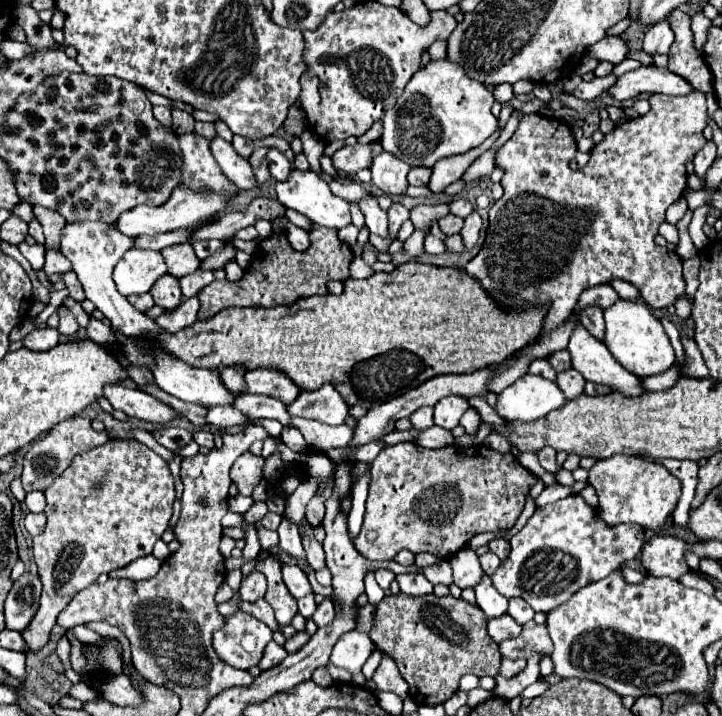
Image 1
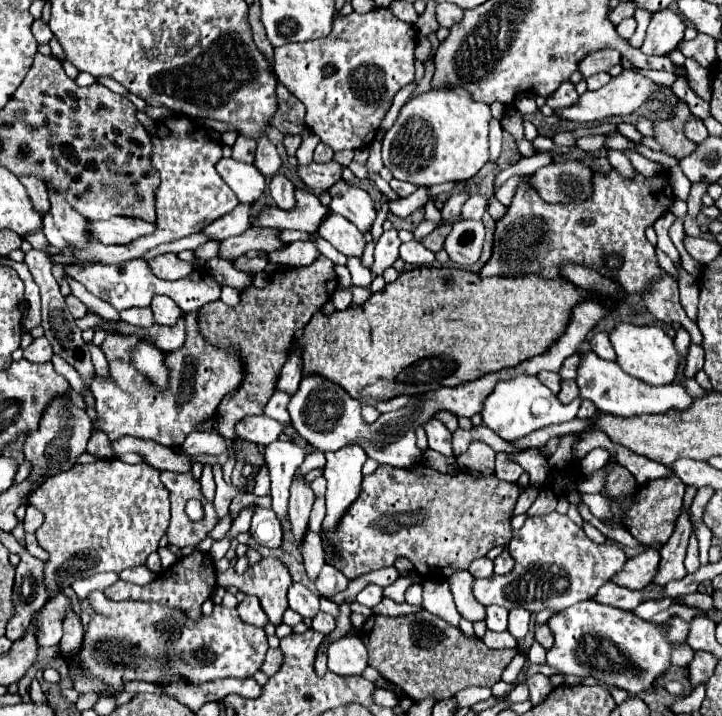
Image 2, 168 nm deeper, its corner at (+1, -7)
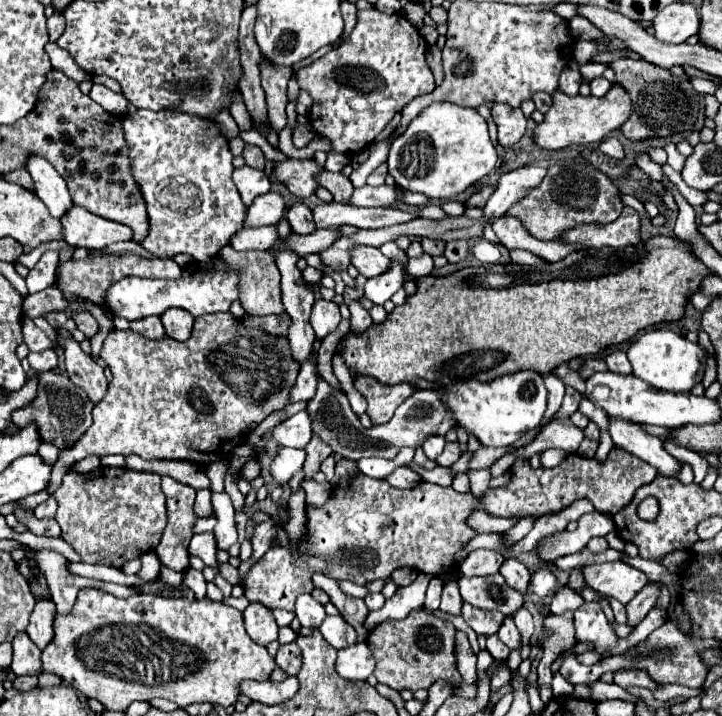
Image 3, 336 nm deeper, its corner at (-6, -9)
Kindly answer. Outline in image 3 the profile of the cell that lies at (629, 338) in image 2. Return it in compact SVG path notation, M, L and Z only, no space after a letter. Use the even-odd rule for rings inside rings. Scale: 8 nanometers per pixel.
M652 329L646 331L640 339L636 339L630 345L628 359L632 363L634 375L644 379L652 387L662 391L672 391L672 393L686 393L700 383L704 373L706 353L698 343L690 343L688 339L680 337L670 329ZM700 361L702 361L702 369L700 369Z

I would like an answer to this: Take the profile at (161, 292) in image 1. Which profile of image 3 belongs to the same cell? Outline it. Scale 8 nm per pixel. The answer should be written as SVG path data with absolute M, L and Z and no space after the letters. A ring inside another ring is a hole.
M172 307L162 315L162 323L164 323L168 337L172 337L176 341L186 341L186 339L190 339L194 317L184 309Z

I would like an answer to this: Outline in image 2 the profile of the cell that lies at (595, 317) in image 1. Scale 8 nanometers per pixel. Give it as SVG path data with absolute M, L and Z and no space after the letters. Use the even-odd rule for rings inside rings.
M605 331L595 333L595 337L591 339L591 349L601 357L601 359L615 359L615 351L611 347L611 341L607 337Z

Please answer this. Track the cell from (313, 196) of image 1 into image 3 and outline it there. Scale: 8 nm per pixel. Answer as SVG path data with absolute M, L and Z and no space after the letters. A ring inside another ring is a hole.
M356 247L350 251L350 255L352 255L352 265L366 279L378 277L386 273L390 267L390 259L384 257L376 247Z

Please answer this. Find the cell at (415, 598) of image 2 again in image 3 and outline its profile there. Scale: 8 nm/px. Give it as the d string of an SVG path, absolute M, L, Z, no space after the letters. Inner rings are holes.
M418 573L416 581L410 583L410 585L406 585L406 587L400 587L394 597L386 599L386 603L384 603L382 609L370 611L364 625L368 629L374 629L376 625L380 625L386 619L404 619L404 617L408 617L410 611L420 609L422 603L424 603L426 587L428 587L430 579L432 577L428 577L426 573Z

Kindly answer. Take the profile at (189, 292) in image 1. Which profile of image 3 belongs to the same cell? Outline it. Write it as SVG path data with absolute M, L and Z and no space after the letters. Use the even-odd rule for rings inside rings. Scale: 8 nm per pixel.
M218 257L218 263L206 263L200 265L196 273L190 269L184 269L178 279L140 279L140 277L124 277L122 281L114 283L106 293L106 305L112 315L124 317L128 321L144 319L150 315L162 315L170 307L180 307L190 311L194 317L228 311L228 307L238 299L238 283L240 277L234 269L228 267Z

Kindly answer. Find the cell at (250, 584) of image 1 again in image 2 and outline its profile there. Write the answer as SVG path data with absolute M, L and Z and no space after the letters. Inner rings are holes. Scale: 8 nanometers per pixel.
M247 595L239 605L237 605L237 611L241 615L241 619L249 625L255 625L255 627L263 627L269 619L267 615L261 611L261 605L257 603L257 597L255 595Z

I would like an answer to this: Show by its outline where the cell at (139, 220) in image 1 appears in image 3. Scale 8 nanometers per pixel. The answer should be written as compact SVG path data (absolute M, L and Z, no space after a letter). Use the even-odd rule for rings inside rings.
M72 205L68 213L60 219L64 227L64 241L72 247L86 247L86 249L104 249L116 241L130 241L132 231L126 225L112 223L104 217L88 213L80 205Z

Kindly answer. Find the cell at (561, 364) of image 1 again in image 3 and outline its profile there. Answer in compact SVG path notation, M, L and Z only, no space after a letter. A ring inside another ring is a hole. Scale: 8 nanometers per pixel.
M590 357L590 359L586 359L584 367L580 369L580 375L582 375L584 379L588 379L592 373L598 373L598 371L606 371L606 363L604 363L602 359L594 359L594 357Z

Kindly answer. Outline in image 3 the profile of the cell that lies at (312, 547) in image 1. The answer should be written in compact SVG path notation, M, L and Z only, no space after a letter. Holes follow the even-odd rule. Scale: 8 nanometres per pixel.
M312 435L310 443L306 445L306 453L308 453L308 457L306 457L306 463L304 463L302 469L306 473L306 479L310 479L320 469L320 463L332 453L332 449L330 449L328 443L320 441L320 437Z

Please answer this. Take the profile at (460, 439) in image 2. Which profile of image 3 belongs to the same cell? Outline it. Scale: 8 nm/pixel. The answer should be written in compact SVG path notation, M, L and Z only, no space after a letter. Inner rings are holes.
M448 443L444 447L444 451L440 453L440 457L436 459L436 463L442 465L442 467L450 467L458 459L460 459L460 447L458 447L458 443Z

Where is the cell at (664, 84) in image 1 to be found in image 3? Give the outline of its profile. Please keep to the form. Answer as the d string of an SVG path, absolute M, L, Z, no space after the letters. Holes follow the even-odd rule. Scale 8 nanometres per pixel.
M614 85L604 97L596 99L596 97L570 97L566 93L562 93L560 89L552 95L554 103L550 107L550 111L544 115L544 121L536 125L534 129L534 143L540 149L546 151L558 151L570 145L590 145L590 143L598 143L602 141L610 131L618 129L630 115L632 111L632 101L628 97L628 93Z

